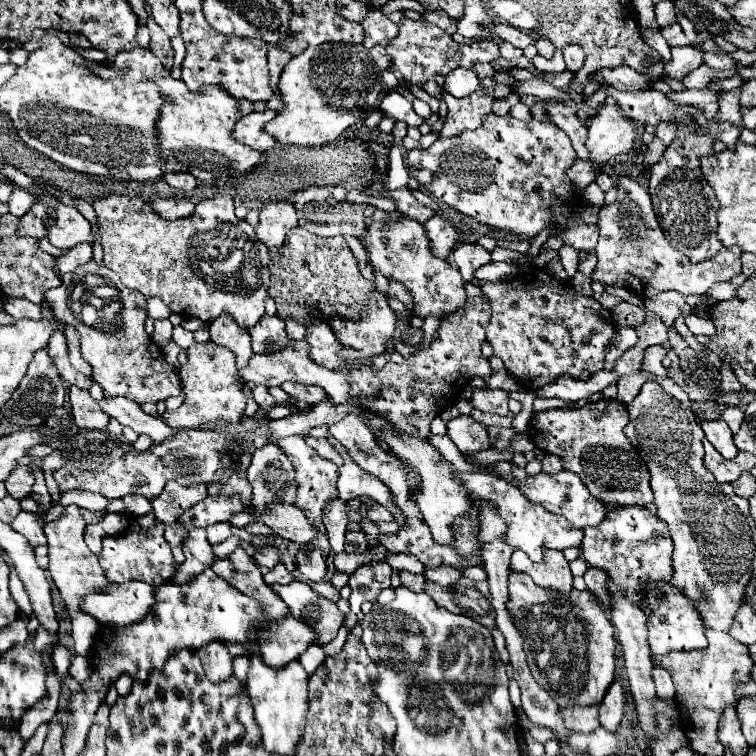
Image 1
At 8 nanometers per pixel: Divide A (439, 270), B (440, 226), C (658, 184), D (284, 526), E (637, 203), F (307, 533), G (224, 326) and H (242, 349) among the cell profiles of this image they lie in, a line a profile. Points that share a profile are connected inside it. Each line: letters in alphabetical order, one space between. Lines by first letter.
A
B
C
D F
E
G H

